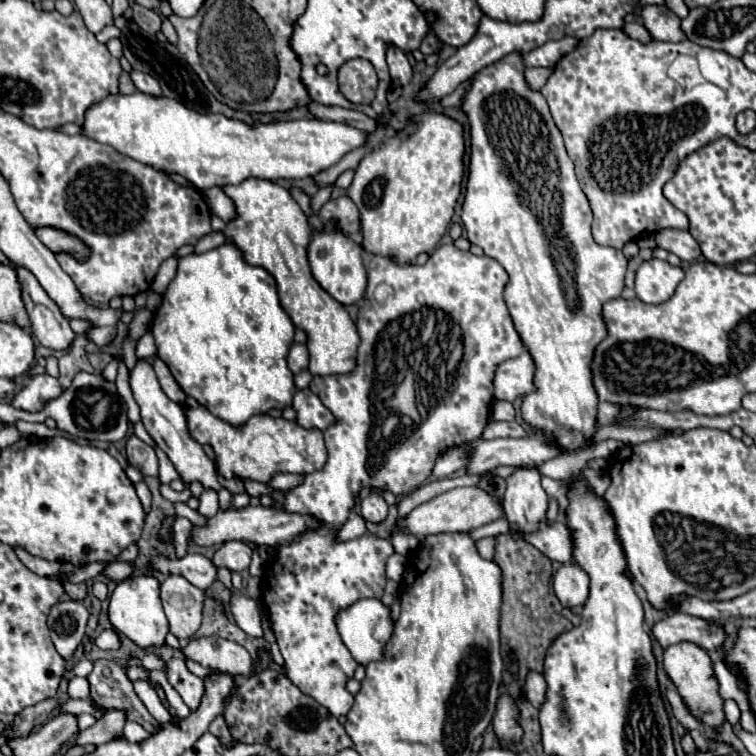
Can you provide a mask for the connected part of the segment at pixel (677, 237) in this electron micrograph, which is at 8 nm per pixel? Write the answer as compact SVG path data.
M669 228L669 230L657 232L655 234L655 242L657 242L659 248L663 248L667 252L673 252L681 260L687 260L687 262L695 262L701 256L699 244L685 230L673 230L673 228Z

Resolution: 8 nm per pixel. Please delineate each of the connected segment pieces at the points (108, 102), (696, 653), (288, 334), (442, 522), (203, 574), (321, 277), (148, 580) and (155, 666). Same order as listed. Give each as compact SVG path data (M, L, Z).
M135 92L129 96L115 94L107 96L99 104L91 106L85 114L83 132L89 138L95 138L101 144L113 146L117 152L149 164L157 170L177 172L191 180L197 190L205 190L211 186L227 186L241 184L247 178L259 180L301 180L315 176L321 170L337 164L349 150L365 144L365 134L357 128L339 122L323 122L323 120L273 120L273 122L255 122L247 124L243 120L225 118L223 114L201 114L185 108L185 104L177 100L169 100L167 96L151 96L145 92Z
M689 642L669 646L665 650L665 672L675 682L675 688L681 694L681 698L687 704L691 714L695 714L703 724L707 724L711 728L719 728L723 724L723 720L725 720L723 700L717 694L717 682L713 678L713 666L711 666L711 660L703 648L699 648L697 644L689 644Z
M225 242L213 250L207 250L203 254L189 254L189 256L183 256L179 258L179 266L177 266L177 274L175 278L171 280L171 284L167 286L167 292L163 294L163 304L161 308L155 312L155 320L153 320L153 326L151 326L151 332L155 336L155 346L157 346L157 356L169 366L175 382L181 386L181 390L195 398L201 406L205 406L211 414L215 414L217 418L233 424L233 426L241 426L245 424L251 416L255 414L265 414L273 408L277 410L283 410L283 408L289 408L293 404L293 394L295 394L295 384L293 384L293 372L287 368L287 352L293 344L293 334L295 334L295 326L289 318L289 314L283 310L281 302L279 302L279 294L277 294L277 284L275 284L275 278L265 270L265 268L259 268L259 266L251 266L245 262L243 258L243 252L233 244L233 242Z
M477 486L471 488L453 488L449 492L443 492L435 496L433 500L417 506L405 520L399 520L397 526L405 532L415 534L419 540L429 534L441 534L441 532L459 532L459 530L475 530L485 524L491 524L499 518L503 518L505 512L501 508L501 500Z
M187 554L183 558L167 558L167 556L153 556L151 570L157 570L161 574L181 574L185 576L193 586L205 590L211 586L211 582L217 576L217 568L213 562L201 554Z
M325 224L321 232L311 234L311 242L307 248L309 264L315 280L325 288L337 302L341 304L355 304L363 298L365 286L367 286L367 270L361 258L361 244L347 238L343 232L337 232L333 224Z
M131 576L117 584L117 588L109 596L109 620L113 628L129 636L141 648L165 644L165 636L169 632L169 622L161 608L159 600L159 582L153 576Z
M145 652L145 656L143 656L143 666L147 670L161 670L161 672L165 672L165 664L167 662L161 656L157 656L155 652Z

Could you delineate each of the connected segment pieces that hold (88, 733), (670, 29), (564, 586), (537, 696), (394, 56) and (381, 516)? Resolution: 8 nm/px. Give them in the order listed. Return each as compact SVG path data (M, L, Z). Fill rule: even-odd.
M109 708L105 712L105 716L95 722L95 726L81 732L81 736L75 740L75 744L81 744L81 746L95 744L95 746L99 746L103 742L109 742L109 740L123 734L125 722L127 722L127 712L117 710L117 708Z
M643 6L641 20L653 40L681 42L687 38L685 32L681 32L681 18L665 6Z
M563 564L553 576L553 590L565 608L581 606L589 598L589 576L577 564Z
M529 672L523 692L535 708L541 708L541 704L545 702L545 678L539 672Z
M391 46L387 48L387 64L389 64L389 72L391 72L391 78L395 84L401 84L401 86L407 86L411 76L413 76L413 68L405 56L403 50L399 50L397 46Z
M371 492L371 494L365 494L361 498L361 516L367 520L367 522L373 522L373 524L381 524L385 518L387 518L387 502L383 500L381 494L377 492Z

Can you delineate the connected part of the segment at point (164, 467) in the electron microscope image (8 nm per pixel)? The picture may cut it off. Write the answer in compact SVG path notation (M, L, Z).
M155 448L155 452L157 452L157 458L159 458L159 478L161 478L161 482L169 484L171 480L179 480L181 476L175 470L175 466L171 464L171 460L167 458L167 454L163 450L159 450L159 448Z

